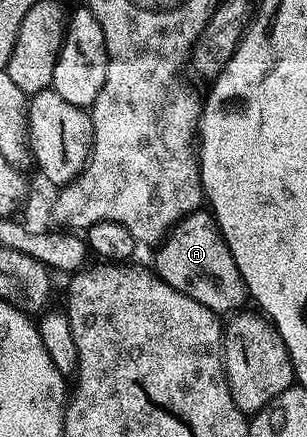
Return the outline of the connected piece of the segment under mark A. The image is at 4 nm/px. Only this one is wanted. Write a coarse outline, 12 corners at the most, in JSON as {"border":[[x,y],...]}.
{"border":[[209,210],[157,244],[154,274],[216,313],[247,302]]}

